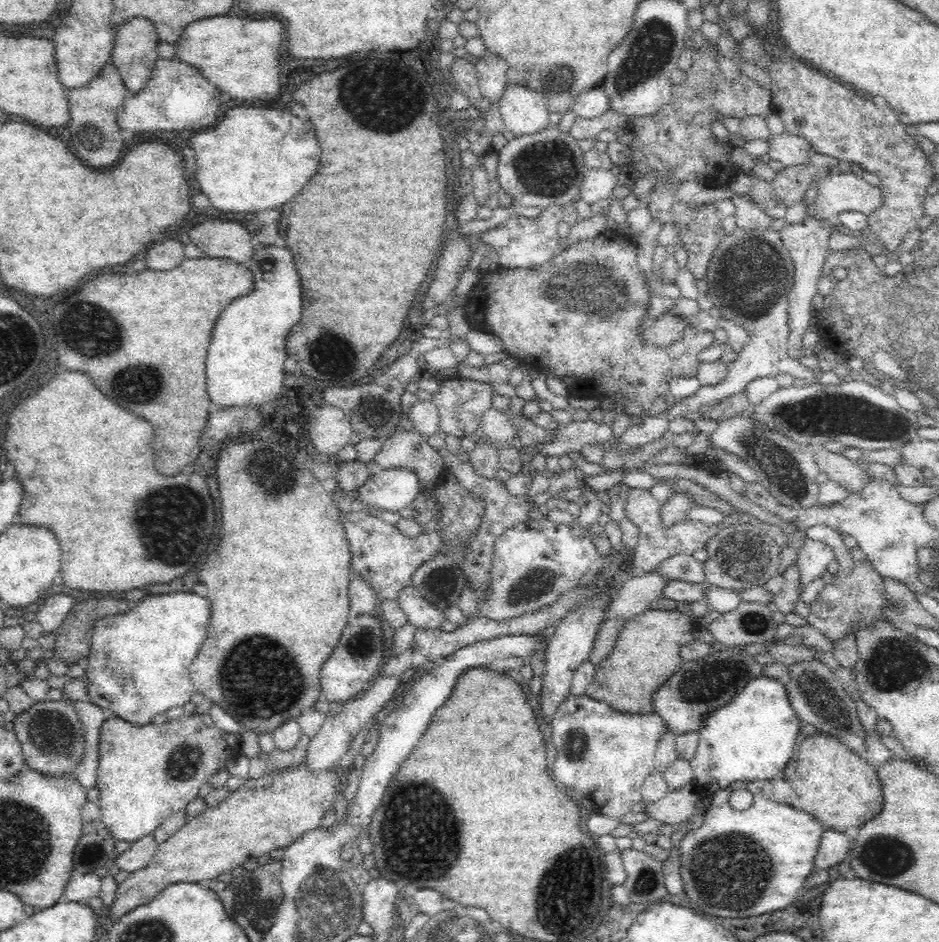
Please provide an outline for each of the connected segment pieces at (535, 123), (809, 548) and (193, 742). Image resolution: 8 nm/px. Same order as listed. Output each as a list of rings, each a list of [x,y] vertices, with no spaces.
[[[509,83],[498,103],[503,123],[514,137],[551,127],[549,104],[541,92]]]
[[[806,539],[798,550],[797,567],[802,584],[821,577],[826,566],[835,559],[834,549],[820,540]]]
[[[195,712],[194,714],[183,713],[179,718],[174,721],[154,721],[142,726],[136,726],[128,721],[122,720],[120,717],[109,717],[104,719],[104,722],[100,724],[100,734],[98,734],[98,768],[96,768],[96,786],[99,790],[99,810],[100,820],[108,828],[110,835],[118,841],[126,841],[127,843],[134,843],[150,835],[166,818],[172,816],[176,812],[185,811],[186,806],[190,804],[195,798],[199,796],[201,786],[210,783],[210,776],[218,770],[218,768],[225,768],[227,766],[227,760],[230,756],[234,755],[235,751],[230,747],[231,745],[224,739],[226,732],[216,727],[216,723],[212,721],[210,713],[200,714]]]

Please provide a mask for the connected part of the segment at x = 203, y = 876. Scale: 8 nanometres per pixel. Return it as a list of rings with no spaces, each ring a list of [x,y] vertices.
[[[304,763],[276,772],[265,772],[257,779],[247,779],[237,790],[231,792],[224,800],[207,806],[195,818],[188,818],[180,830],[172,834],[164,843],[158,846],[157,852],[148,866],[131,872],[128,878],[119,884],[116,899],[110,905],[107,915],[101,919],[106,924],[117,921],[133,908],[150,903],[164,888],[180,882],[207,883],[218,879],[223,872],[244,866],[251,858],[258,860],[272,850],[288,847],[300,839],[306,832],[321,827],[323,814],[334,804],[336,792],[342,790],[344,777],[348,769],[337,776],[334,768],[325,773],[312,774]]]

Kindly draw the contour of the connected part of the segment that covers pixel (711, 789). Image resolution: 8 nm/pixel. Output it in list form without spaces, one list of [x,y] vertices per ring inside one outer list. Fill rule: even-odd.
[[[758,675],[744,688],[740,688],[728,704],[724,704],[706,712],[702,718],[702,726],[698,730],[698,746],[695,755],[689,761],[693,770],[693,791],[697,798],[708,799],[716,791],[726,788],[729,784],[744,781],[754,782],[764,780],[768,781],[780,776],[781,770],[786,768],[786,764],[794,752],[794,742],[800,732],[800,719],[794,715],[786,687],[782,685],[779,678],[774,679],[763,675]]]

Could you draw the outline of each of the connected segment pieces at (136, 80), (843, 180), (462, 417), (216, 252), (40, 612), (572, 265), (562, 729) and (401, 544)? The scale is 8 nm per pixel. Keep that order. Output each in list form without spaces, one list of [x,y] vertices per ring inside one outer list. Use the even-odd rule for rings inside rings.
[[[144,17],[132,18],[132,20],[128,20],[128,22],[115,27],[118,30],[115,32],[110,64],[118,69],[124,86],[129,93],[133,94],[146,86],[154,70],[155,62],[159,59],[159,36],[157,35],[154,24]]]
[[[831,173],[818,184],[811,216],[822,221],[836,221],[841,212],[861,212],[870,216],[883,205],[881,188],[854,173]]]
[[[458,375],[440,380],[432,401],[439,411],[439,429],[458,438],[479,433],[482,418],[492,408],[492,397],[496,394],[491,385]]]
[[[210,220],[194,226],[188,234],[206,257],[227,258],[247,265],[256,250],[246,226],[238,222]]]
[[[50,594],[37,609],[36,621],[42,626],[44,632],[51,634],[63,624],[68,612],[70,612],[70,608],[77,601],[72,596],[66,596],[66,594]]]
[[[607,232],[603,235],[592,237],[591,239],[579,240],[571,243],[560,251],[553,259],[541,264],[537,267],[521,268],[521,269],[508,269],[498,268],[497,270],[485,270],[482,272],[476,288],[468,294],[468,304],[463,308],[467,316],[467,320],[471,326],[475,326],[477,331],[487,331],[495,335],[502,342],[503,349],[512,358],[518,358],[528,364],[528,366],[535,366],[536,369],[548,369],[552,371],[552,376],[562,379],[566,384],[568,393],[571,395],[592,397],[626,397],[632,398],[634,404],[630,404],[626,408],[624,414],[630,416],[644,416],[652,407],[654,401],[658,397],[669,397],[669,381],[675,377],[697,377],[697,367],[700,364],[698,356],[705,350],[711,348],[715,344],[714,332],[710,330],[697,329],[690,325],[686,328],[684,336],[674,344],[668,347],[653,346],[652,344],[645,344],[641,340],[641,330],[646,327],[644,322],[644,313],[648,306],[649,298],[649,284],[647,282],[647,275],[644,271],[640,270],[636,262],[636,249],[632,250],[630,258],[624,260],[624,242],[628,242],[632,246],[635,239],[628,239],[627,235]]]
[[[568,695],[556,709],[555,719],[551,722],[551,739],[556,756],[551,777],[558,780],[563,789],[574,795],[587,796],[594,804],[595,812],[613,820],[620,820],[632,812],[632,806],[641,802],[641,788],[646,777],[655,766],[655,752],[660,736],[667,731],[660,715],[652,713],[632,714],[614,710],[607,702],[592,699],[587,695]]]
[[[359,508],[342,512],[341,523],[349,542],[351,572],[360,575],[370,583],[372,593],[376,595],[378,603],[385,600],[397,600],[399,592],[411,585],[412,572],[422,562],[426,562],[428,558],[438,554],[438,550],[442,550],[442,539],[438,537],[440,529],[429,534],[420,533],[417,537],[409,538],[402,535],[395,526]]]

